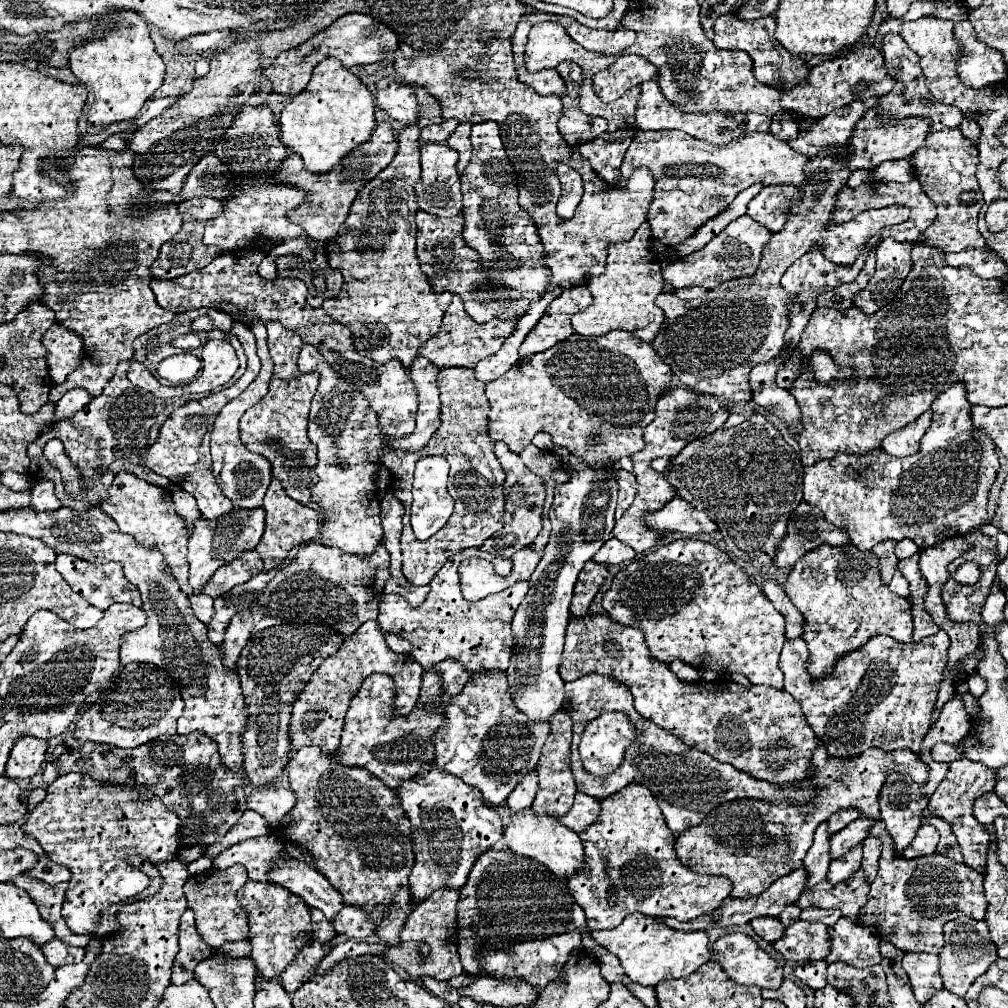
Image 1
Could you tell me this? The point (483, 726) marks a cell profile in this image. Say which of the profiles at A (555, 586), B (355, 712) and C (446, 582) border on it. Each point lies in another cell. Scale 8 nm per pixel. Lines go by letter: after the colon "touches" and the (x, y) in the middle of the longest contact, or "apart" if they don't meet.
A: touches (516, 707)
B: touches (445, 720)
C: touches (488, 674)

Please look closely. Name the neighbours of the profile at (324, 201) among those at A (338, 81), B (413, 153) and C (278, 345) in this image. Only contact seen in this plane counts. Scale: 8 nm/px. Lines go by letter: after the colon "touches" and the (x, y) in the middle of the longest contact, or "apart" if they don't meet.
A: touches (335, 166)
B: touches (364, 185)
C: apart

